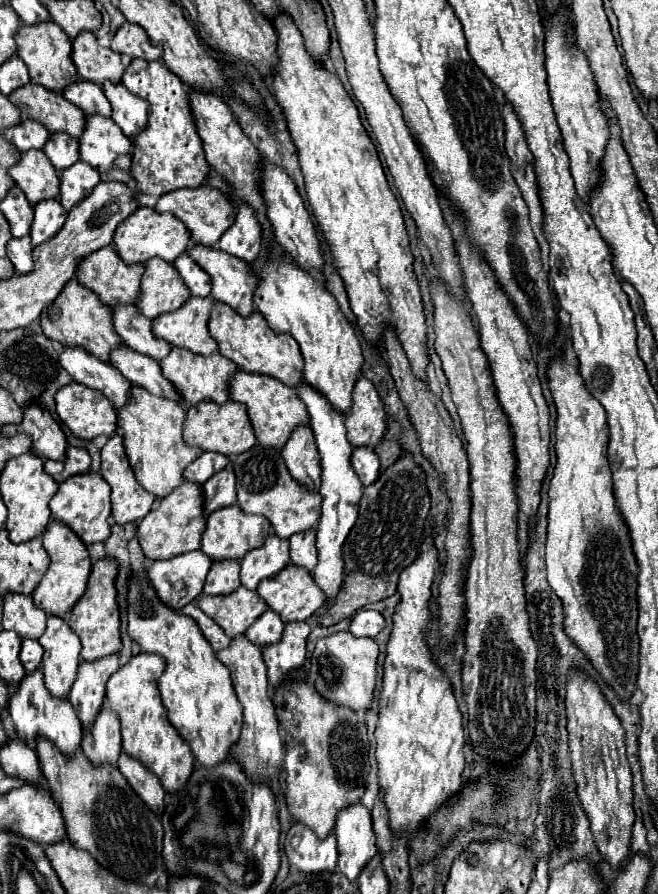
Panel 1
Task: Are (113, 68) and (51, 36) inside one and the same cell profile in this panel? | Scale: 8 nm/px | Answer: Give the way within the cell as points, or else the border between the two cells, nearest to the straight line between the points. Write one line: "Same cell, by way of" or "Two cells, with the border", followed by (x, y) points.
Two cells, with the border (72, 39), (71, 56), (73, 62), (75, 63), (75, 66), (77, 67), (77, 74), (80, 76), (80, 79)

